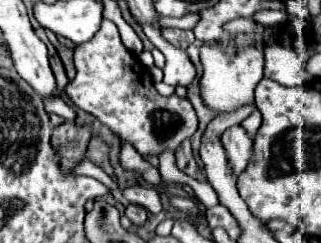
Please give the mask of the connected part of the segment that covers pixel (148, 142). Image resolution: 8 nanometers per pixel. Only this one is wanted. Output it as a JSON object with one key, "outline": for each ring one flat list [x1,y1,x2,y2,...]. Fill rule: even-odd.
{"outline":[[103,21,99,31,93,35,91,41,79,45,75,49,73,55,75,61,75,69,77,69,77,77,73,81,67,83,65,87,65,95,73,101,75,107,95,115,97,119,101,119,103,125,107,125,113,133,121,135,121,139,129,141,135,145,135,149,143,155,143,157,159,157,165,149,169,151,177,151,181,147,181,143,185,139,189,139,195,131,197,131,197,115,189,103,189,99,179,99,177,95,171,97,163,97,157,93,157,89,153,87,153,79,149,75,149,69,137,59,135,53,131,53,123,41,121,35,117,31,117,25,111,21]]}

